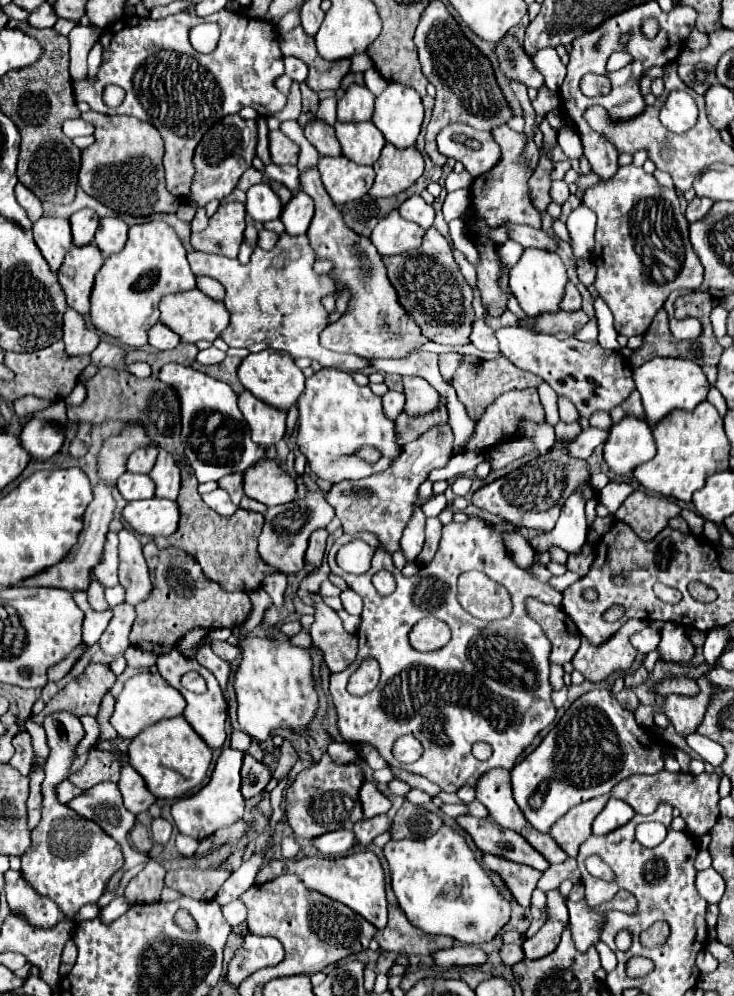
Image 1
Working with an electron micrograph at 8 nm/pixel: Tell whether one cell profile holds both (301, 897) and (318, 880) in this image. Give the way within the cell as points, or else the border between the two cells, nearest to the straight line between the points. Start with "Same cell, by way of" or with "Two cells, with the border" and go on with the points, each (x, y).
Two cells, with the border (296, 875), (304, 882), (308, 889), (319, 891), (322, 895), (347, 905), (352, 911), (361, 915)

